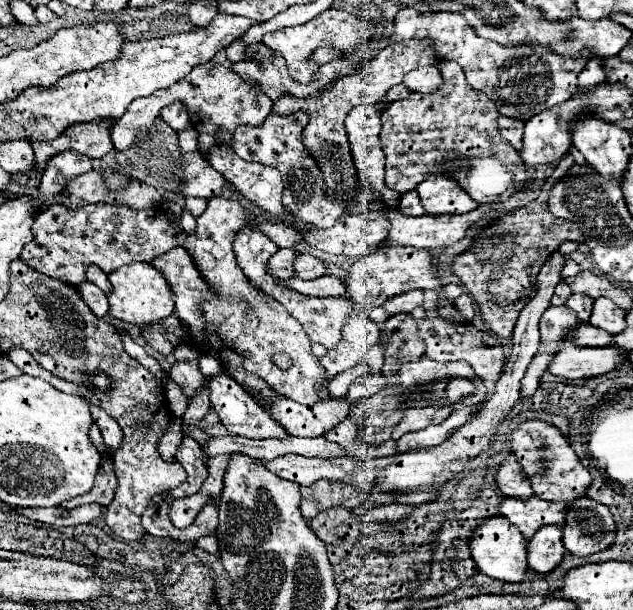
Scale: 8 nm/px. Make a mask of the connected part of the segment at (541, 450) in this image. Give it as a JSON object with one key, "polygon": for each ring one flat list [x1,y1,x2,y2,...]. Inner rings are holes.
{"polygon":[[539,418,523,420,513,432,509,432,509,446,519,460,523,472,531,480,531,488,537,498,551,502,573,502,577,496,583,496,587,486,591,484,589,470,579,462,567,438,551,422]]}

